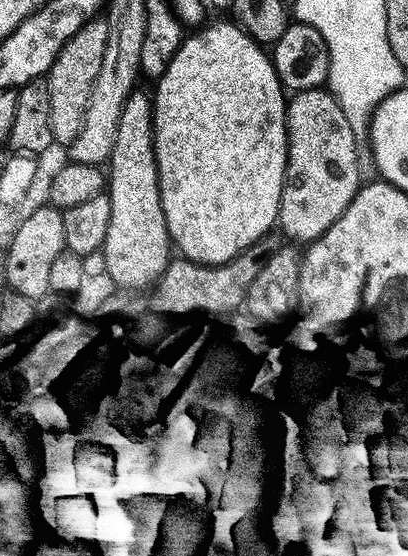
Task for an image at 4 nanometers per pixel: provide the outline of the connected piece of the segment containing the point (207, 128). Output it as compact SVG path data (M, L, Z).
M237 22L206 24L191 34L152 90L158 187L170 240L182 249L181 257L219 266L275 229L286 175L288 98L271 55Z

